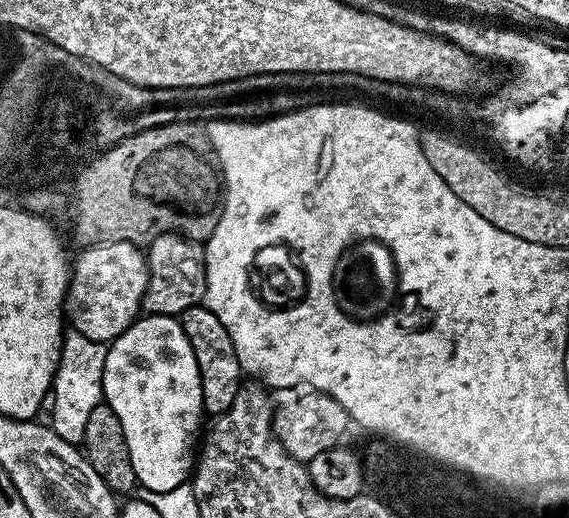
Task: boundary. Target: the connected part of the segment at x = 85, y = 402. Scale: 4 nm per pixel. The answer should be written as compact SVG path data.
M68 329L63 335L62 358L52 382L53 412L49 425L66 443L82 443L90 413L104 401L103 374L106 355L107 346L104 343L89 340L87 336L72 329Z

